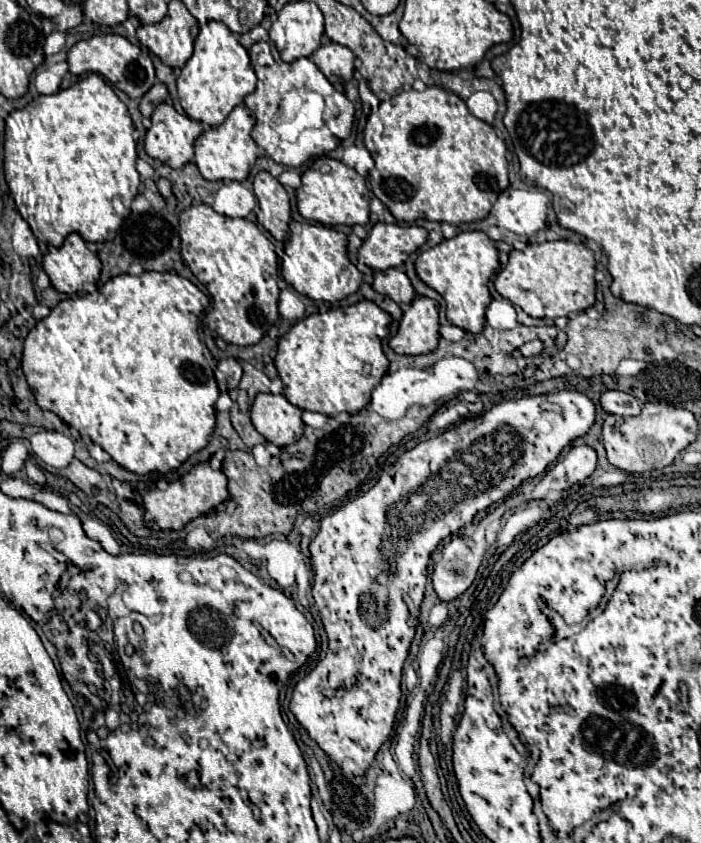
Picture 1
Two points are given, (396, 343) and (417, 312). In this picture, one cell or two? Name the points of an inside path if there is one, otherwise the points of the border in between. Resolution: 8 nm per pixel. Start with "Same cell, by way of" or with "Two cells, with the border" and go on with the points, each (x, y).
Same cell, by way of (403, 327)

